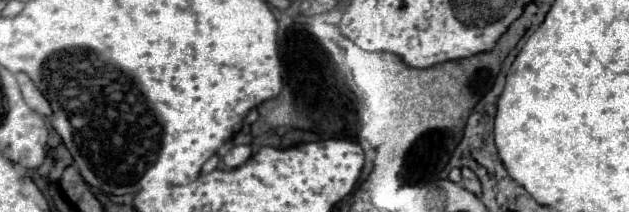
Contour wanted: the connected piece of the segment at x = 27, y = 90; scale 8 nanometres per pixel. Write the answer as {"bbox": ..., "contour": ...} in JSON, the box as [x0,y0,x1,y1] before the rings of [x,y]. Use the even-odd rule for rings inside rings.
{"bbox":[17,74,51,116],"contour":[[[17,74],[17,82],[19,82],[19,88],[23,92],[23,100],[27,102],[29,108],[33,108],[35,112],[43,114],[43,116],[51,116],[51,108],[49,108],[49,102],[43,98],[43,94],[35,88],[35,84],[31,82],[31,78],[27,74]]]}

